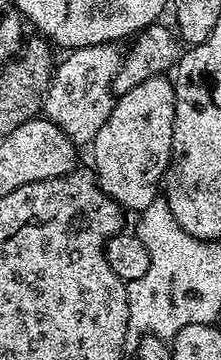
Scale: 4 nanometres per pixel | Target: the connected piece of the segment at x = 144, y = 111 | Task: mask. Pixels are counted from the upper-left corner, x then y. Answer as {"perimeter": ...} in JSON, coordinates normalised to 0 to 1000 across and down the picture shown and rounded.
{"perimeter":[[[715,211],[683,222],[647,222],[647,233],[593,244],[593,256],[543,264],[516,281],[502,322],[484,322],[466,356],[448,356],[448,367],[421,381],[412,414],[448,503],[480,539],[502,542],[570,586],[647,586],[665,567],[683,567],[683,556],[719,547],[719,519],[751,492],[783,433],[783,347],[796,308],[792,256],[760,214]]]}

